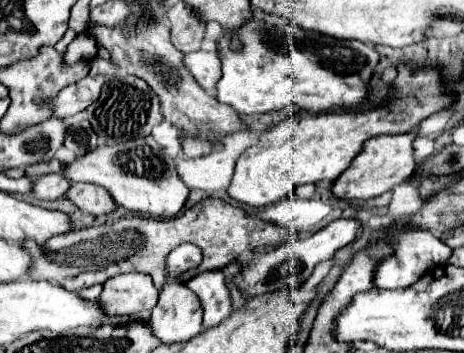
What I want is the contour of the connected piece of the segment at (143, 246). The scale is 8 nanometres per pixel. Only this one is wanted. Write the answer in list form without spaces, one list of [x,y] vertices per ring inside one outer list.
[[[201,199],[199,203],[195,203],[189,211],[173,217],[173,219],[153,219],[153,217],[123,217],[119,219],[119,223],[111,223],[111,225],[97,225],[97,227],[89,227],[83,231],[73,231],[67,235],[57,235],[55,239],[51,239],[51,243],[47,243],[47,251],[39,251],[35,247],[35,243],[23,243],[23,247],[31,253],[33,265],[31,265],[31,277],[33,279],[43,279],[61,287],[67,287],[69,291],[81,291],[87,289],[95,283],[105,283],[107,279],[119,275],[119,273],[129,273],[129,271],[139,271],[139,273],[147,273],[153,277],[155,287],[163,287],[163,283],[167,283],[167,267],[165,267],[165,259],[169,255],[169,251],[173,251],[177,245],[181,243],[193,243],[201,249],[203,261],[199,265],[199,273],[203,271],[213,271],[213,269],[223,269],[229,263],[237,261],[243,257],[245,251],[255,251],[257,247],[277,247],[283,245],[291,239],[295,239],[299,235],[297,229],[281,229],[273,223],[267,223],[263,219],[255,219],[251,215],[247,215],[243,209],[233,207],[229,203],[225,203],[223,199]]]

